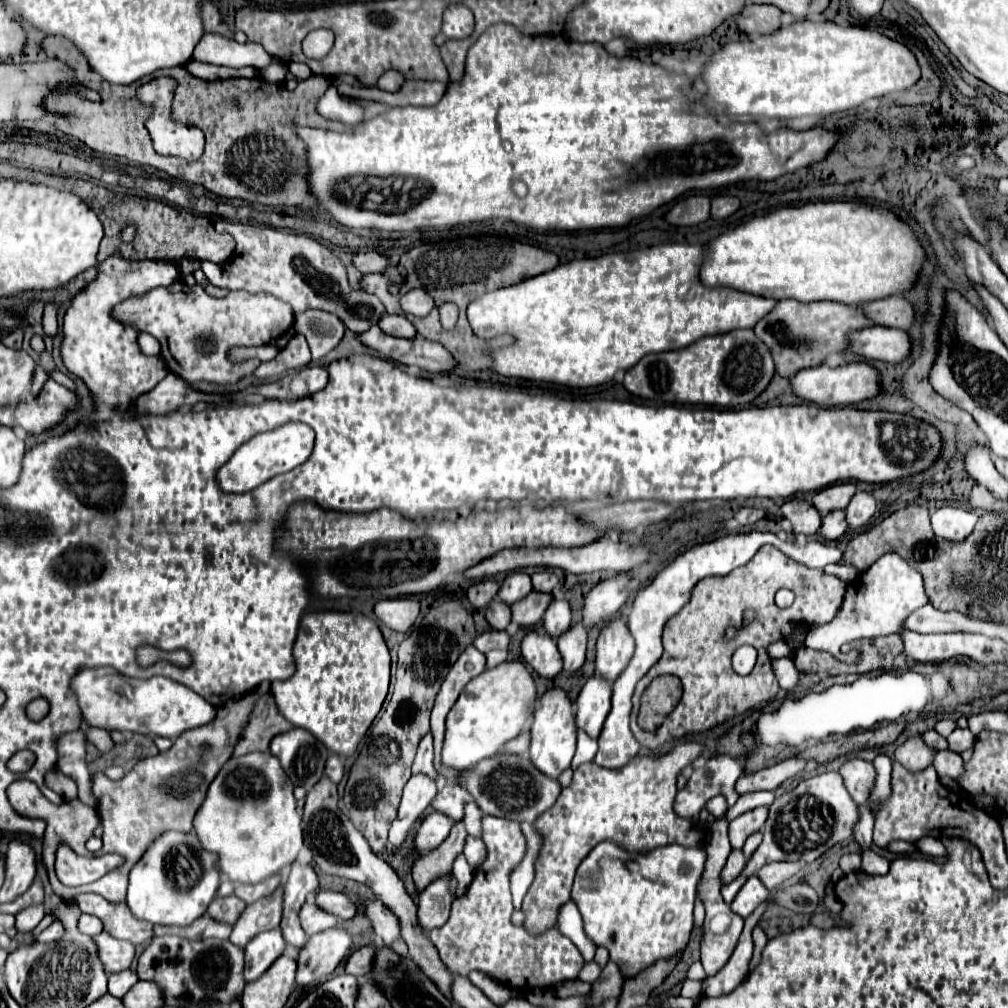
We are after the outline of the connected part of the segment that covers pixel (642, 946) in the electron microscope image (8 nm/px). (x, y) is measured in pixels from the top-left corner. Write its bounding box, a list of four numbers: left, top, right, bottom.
[572,842,706,978]

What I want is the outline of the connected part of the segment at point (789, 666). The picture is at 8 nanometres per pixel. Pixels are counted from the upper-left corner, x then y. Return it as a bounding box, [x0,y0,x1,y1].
[774,656,798,690]

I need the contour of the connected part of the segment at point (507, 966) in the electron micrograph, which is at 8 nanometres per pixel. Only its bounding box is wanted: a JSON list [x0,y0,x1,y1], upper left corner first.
[428,816,584,990]

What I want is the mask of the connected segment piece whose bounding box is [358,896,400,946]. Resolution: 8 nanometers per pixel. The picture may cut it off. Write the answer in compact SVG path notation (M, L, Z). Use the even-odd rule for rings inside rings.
M358 896L358 902L364 906L364 914L370 918L374 932L382 938L384 944L392 944L396 938L400 938L400 928L398 928L398 918L384 908L384 904L378 898L362 898Z

